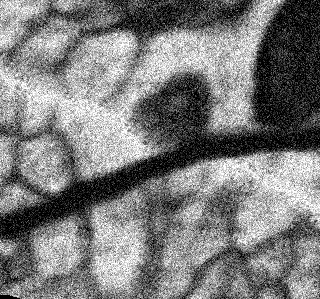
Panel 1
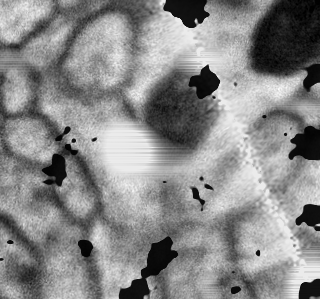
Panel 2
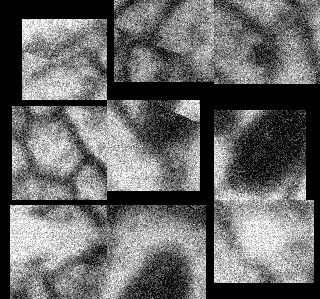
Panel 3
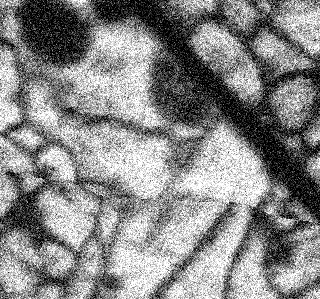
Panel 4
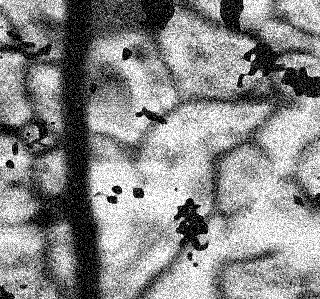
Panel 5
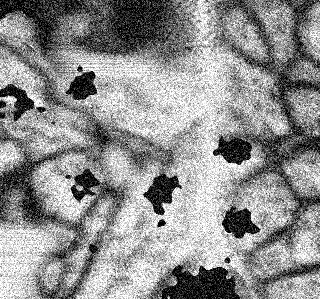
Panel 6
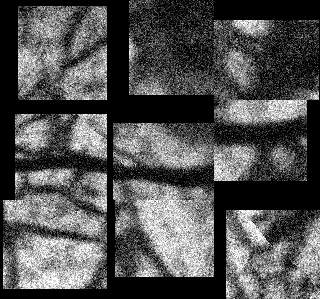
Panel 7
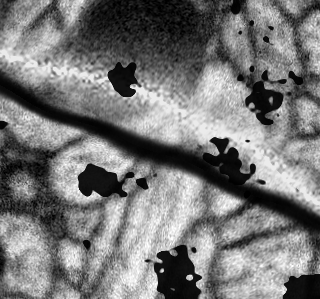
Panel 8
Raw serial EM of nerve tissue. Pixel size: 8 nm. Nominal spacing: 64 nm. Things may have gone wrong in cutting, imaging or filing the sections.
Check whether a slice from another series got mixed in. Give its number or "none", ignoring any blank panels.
none

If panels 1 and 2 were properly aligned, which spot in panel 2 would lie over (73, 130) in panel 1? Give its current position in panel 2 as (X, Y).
(56, 114)

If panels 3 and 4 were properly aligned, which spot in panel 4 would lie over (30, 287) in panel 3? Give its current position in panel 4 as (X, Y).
(92, 269)

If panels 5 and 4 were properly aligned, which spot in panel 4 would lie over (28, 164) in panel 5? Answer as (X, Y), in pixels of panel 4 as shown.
(21, 165)

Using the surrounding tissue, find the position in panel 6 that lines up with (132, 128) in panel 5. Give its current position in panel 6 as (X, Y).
(166, 132)

